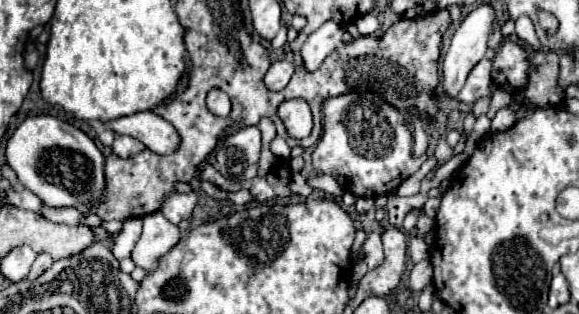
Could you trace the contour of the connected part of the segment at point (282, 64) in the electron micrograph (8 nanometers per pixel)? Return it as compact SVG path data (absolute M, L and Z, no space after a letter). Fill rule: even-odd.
M288 60L272 62L270 70L268 70L266 76L264 76L264 84L266 84L266 88L272 90L272 92L280 92L280 90L286 88L286 84L290 82L292 72L294 72L292 62L288 62Z

